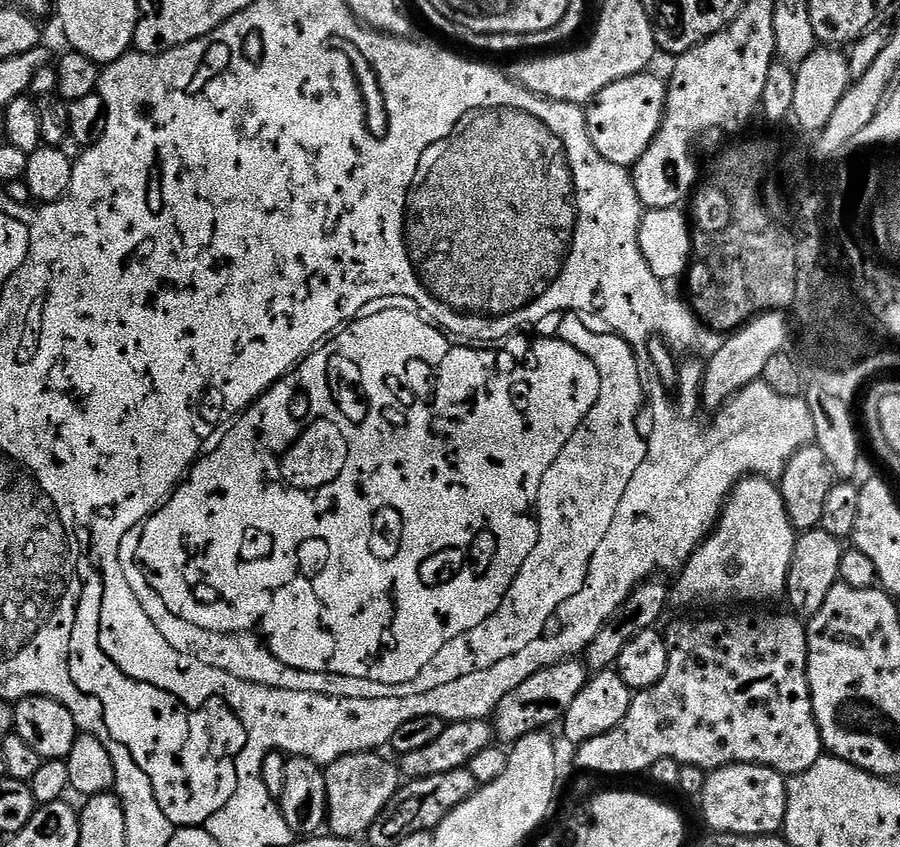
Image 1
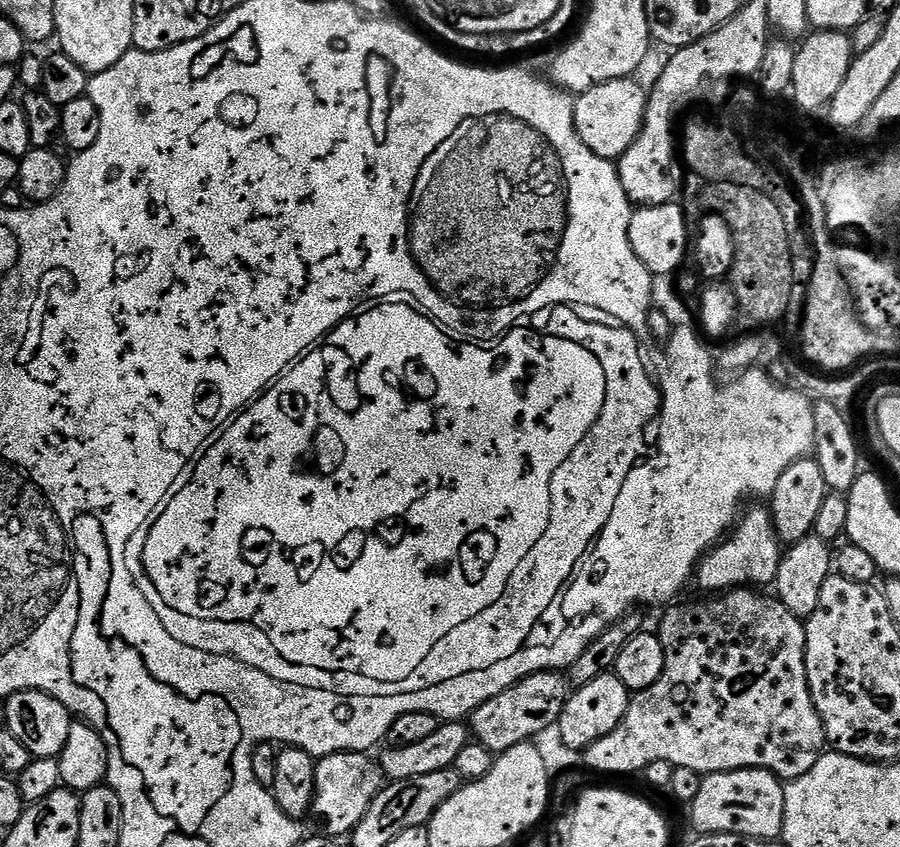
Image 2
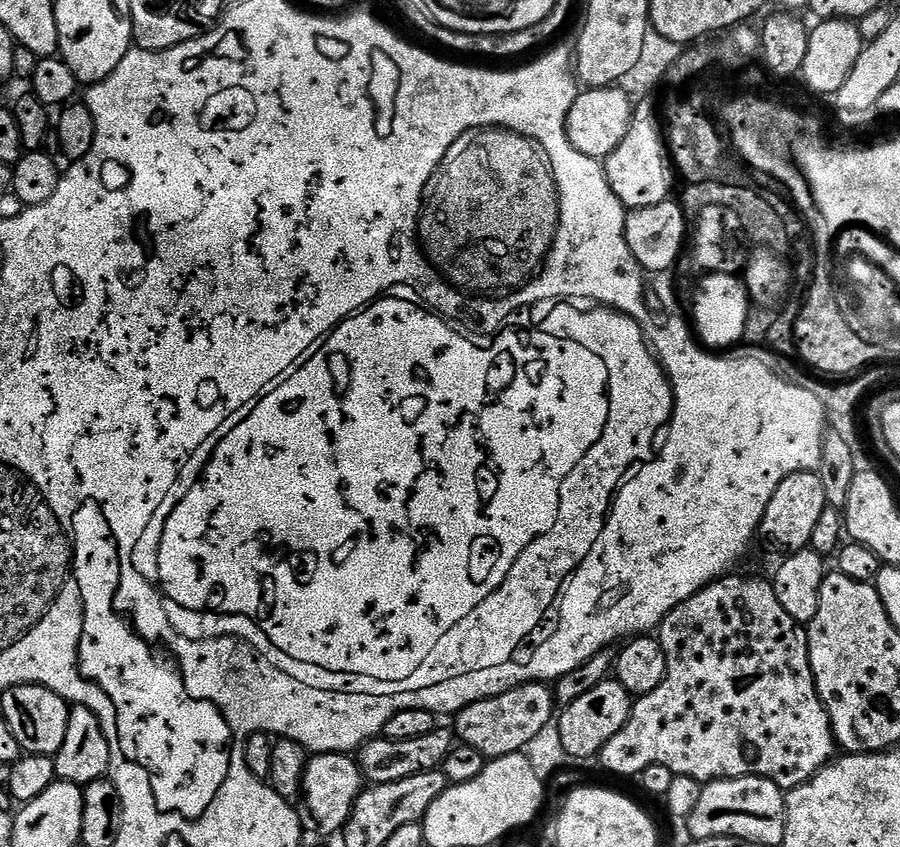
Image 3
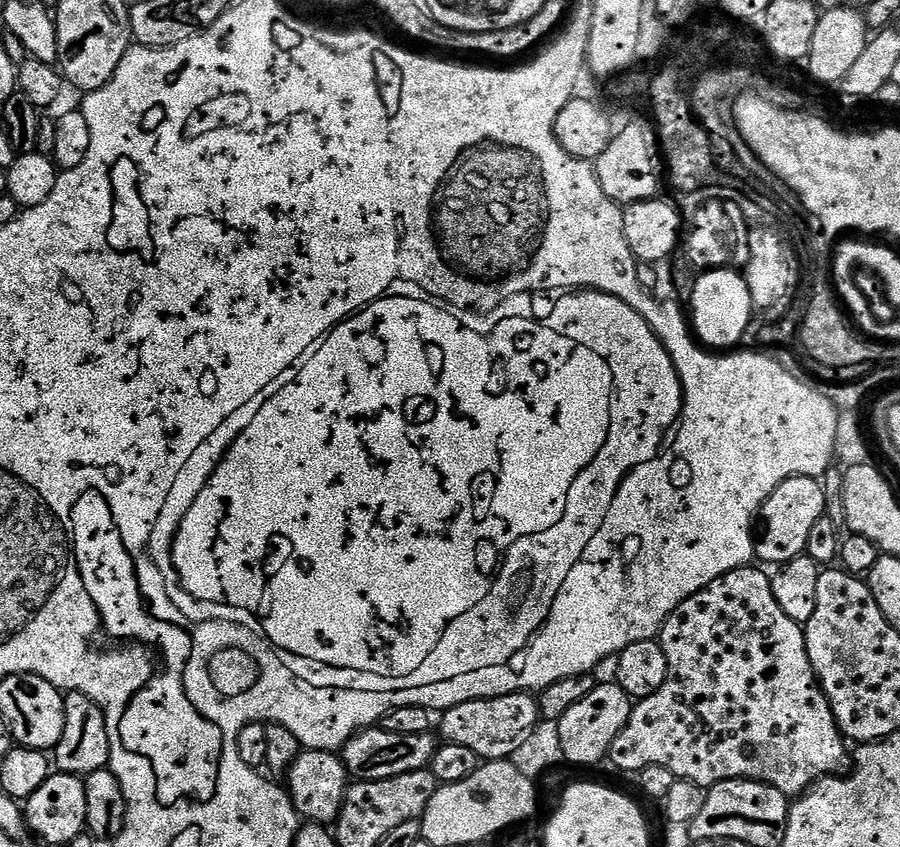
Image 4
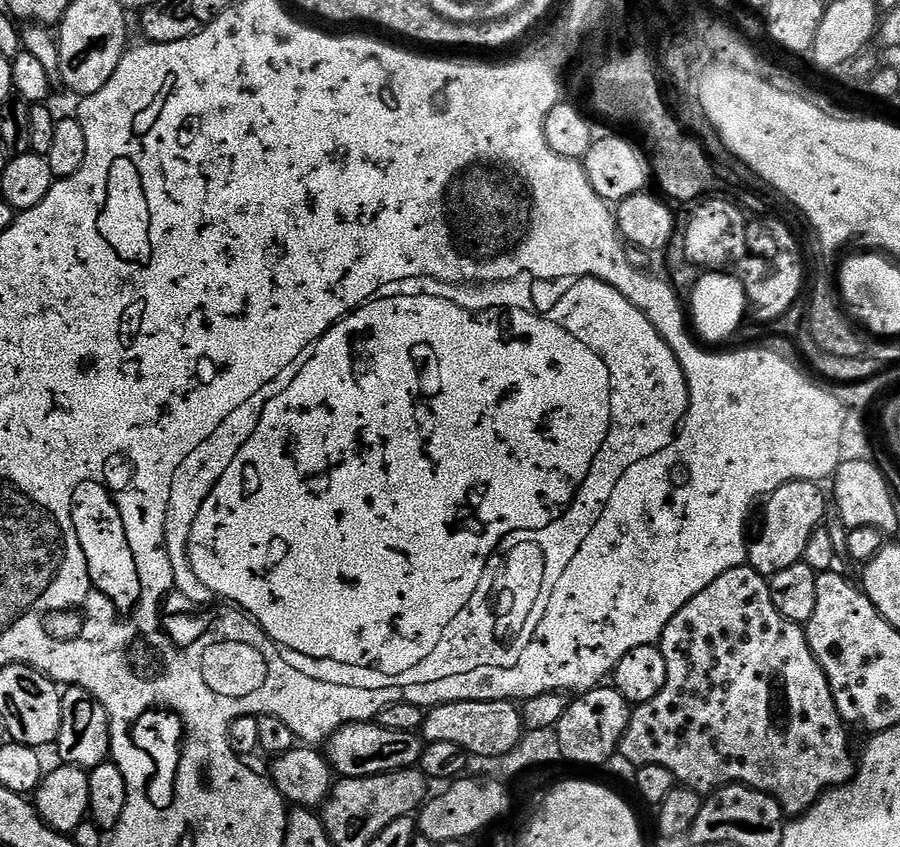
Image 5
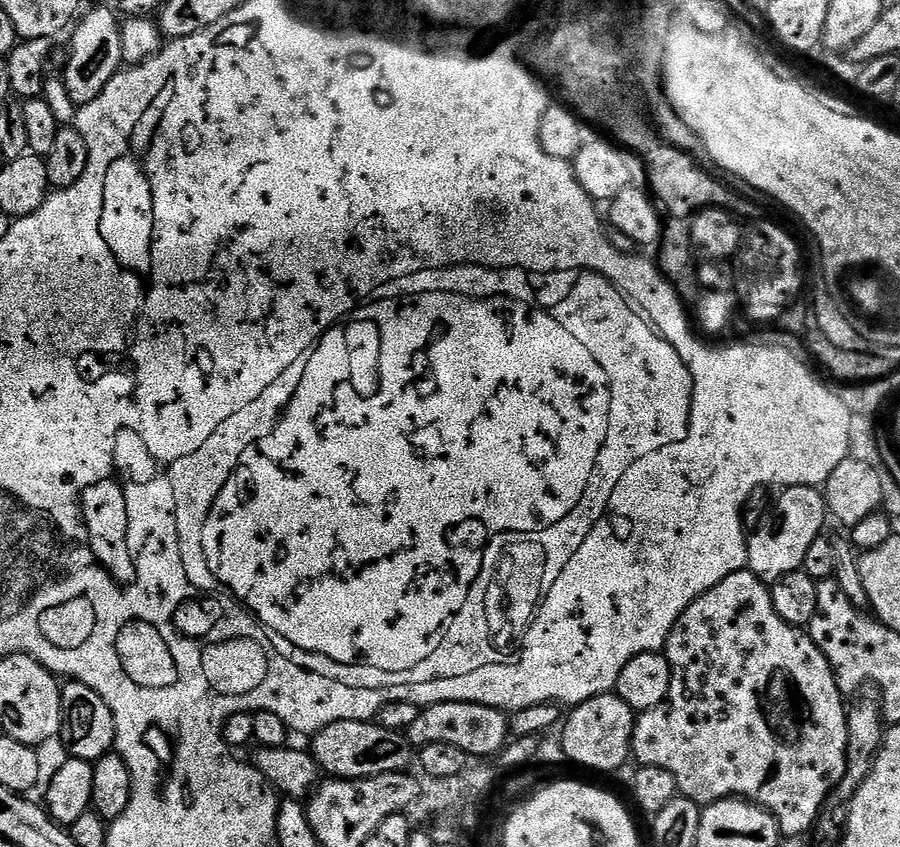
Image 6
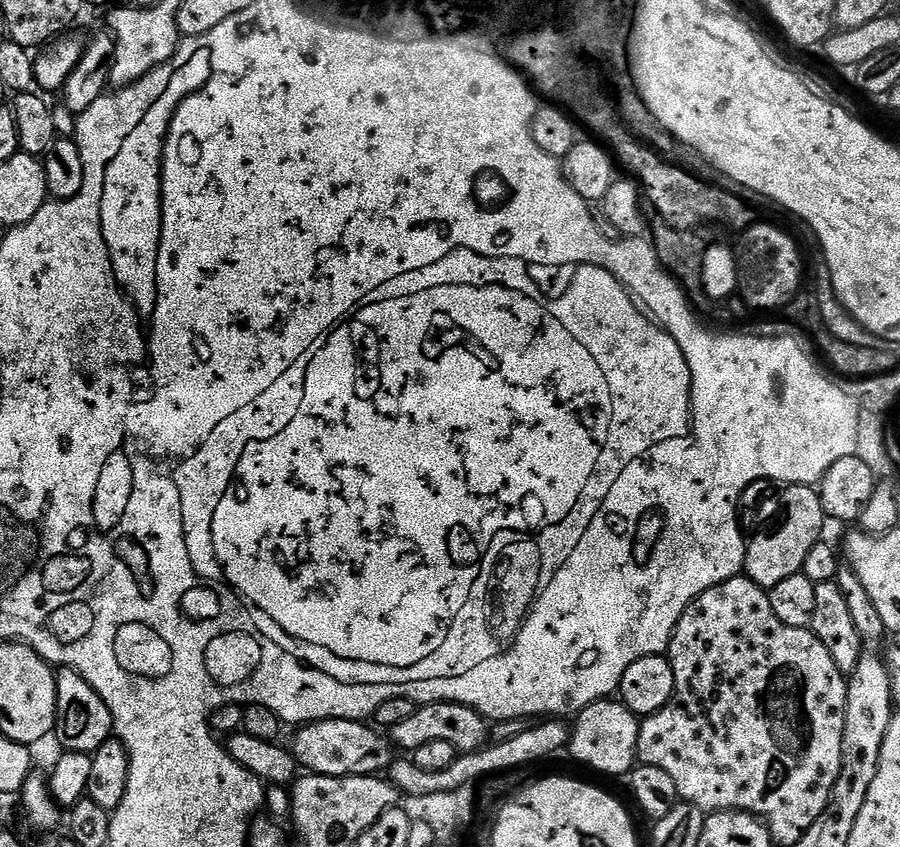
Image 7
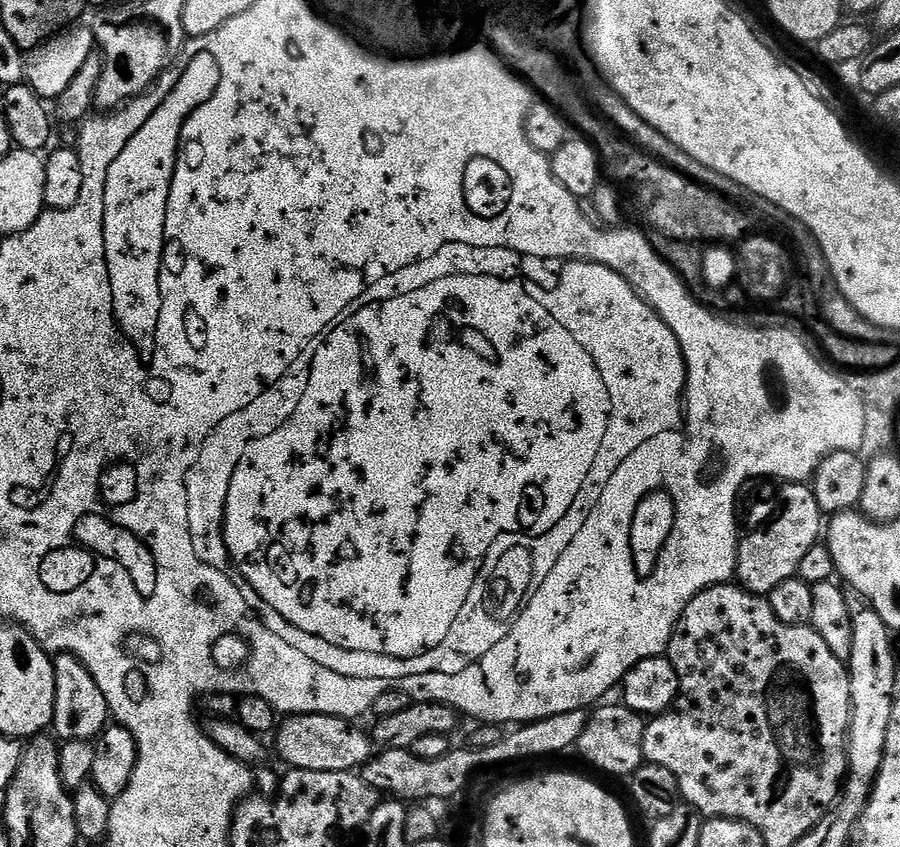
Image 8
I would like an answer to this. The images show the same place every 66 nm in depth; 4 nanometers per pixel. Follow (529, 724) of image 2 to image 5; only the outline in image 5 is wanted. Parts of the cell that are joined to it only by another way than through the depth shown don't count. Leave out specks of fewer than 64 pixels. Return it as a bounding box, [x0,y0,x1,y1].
[422,700,525,757]

